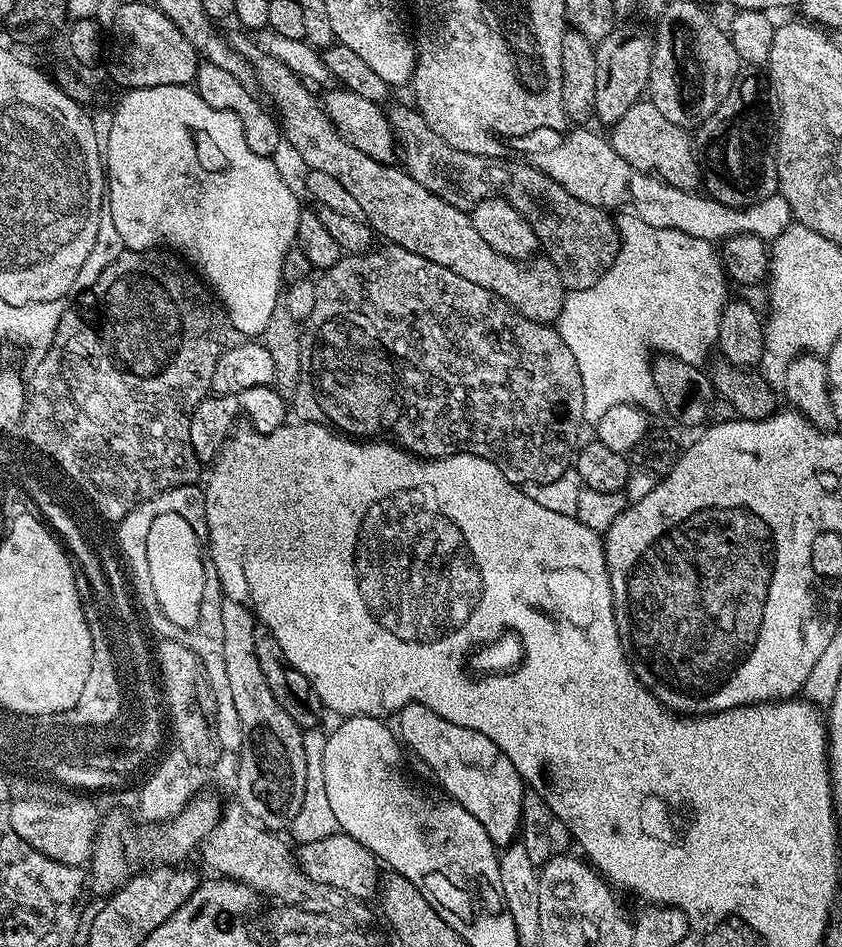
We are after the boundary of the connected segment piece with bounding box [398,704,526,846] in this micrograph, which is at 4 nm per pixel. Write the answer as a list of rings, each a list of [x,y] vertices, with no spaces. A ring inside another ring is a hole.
[[[407,704],[400,709],[398,719],[398,736],[403,747],[409,753],[412,751],[436,775],[437,782],[448,791],[445,793],[482,822],[493,844],[507,846],[513,843],[520,831],[526,795],[525,782],[518,770],[514,770],[514,762],[510,762],[486,734],[478,734],[478,730],[466,726],[454,726],[454,722],[446,722],[442,714],[434,714],[430,706]]]

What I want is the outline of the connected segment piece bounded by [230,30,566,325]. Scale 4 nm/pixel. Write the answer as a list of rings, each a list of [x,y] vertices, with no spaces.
[[[236,30],[236,33],[230,36],[230,43],[235,52],[252,67],[255,83],[260,83],[261,90],[272,99],[271,107],[278,117],[287,147],[289,144],[300,155],[305,169],[323,170],[326,174],[338,178],[338,182],[342,182],[346,191],[356,199],[358,206],[362,206],[364,220],[372,227],[377,237],[385,236],[383,239],[389,244],[397,244],[430,262],[438,262],[438,266],[446,266],[446,270],[454,270],[458,278],[467,278],[469,282],[474,282],[474,286],[490,290],[490,294],[502,298],[518,314],[534,322],[555,325],[559,321],[566,289],[554,262],[550,262],[547,256],[540,254],[527,262],[521,262],[506,258],[506,254],[498,254],[498,250],[486,246],[478,230],[474,230],[472,217],[465,209],[450,206],[450,202],[442,202],[438,194],[430,194],[426,186],[418,186],[418,182],[414,182],[414,178],[410,178],[410,174],[405,172],[403,167],[380,164],[374,158],[362,154],[362,150],[350,146],[350,142],[346,142],[346,138],[342,138],[342,134],[338,134],[338,130],[330,122],[321,97],[315,96],[312,93],[315,91],[301,80],[298,74],[294,74],[294,70],[286,66],[286,62],[280,62],[278,58],[272,58],[270,54],[263,52],[247,31]]]

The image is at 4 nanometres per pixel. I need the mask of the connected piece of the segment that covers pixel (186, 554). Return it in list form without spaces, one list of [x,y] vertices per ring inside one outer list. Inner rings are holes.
[[[161,516],[152,525],[149,541],[146,542],[146,552],[150,586],[162,614],[172,623],[173,629],[191,629],[199,618],[199,606],[202,604],[202,580],[198,570],[205,557],[199,533],[178,516]]]

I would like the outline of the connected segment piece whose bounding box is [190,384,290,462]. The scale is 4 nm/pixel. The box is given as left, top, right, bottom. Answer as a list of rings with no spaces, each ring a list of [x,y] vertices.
[[[267,384],[266,386],[254,386],[250,390],[242,390],[235,393],[234,399],[224,394],[209,394],[205,396],[202,402],[194,410],[190,418],[190,446],[194,454],[201,462],[215,461],[220,454],[220,449],[224,447],[229,439],[230,431],[228,427],[232,424],[232,415],[236,412],[236,404],[242,411],[248,415],[248,420],[253,429],[258,432],[273,432],[279,428],[285,427],[286,421],[290,416],[290,404],[286,397],[279,392],[275,386]]]

